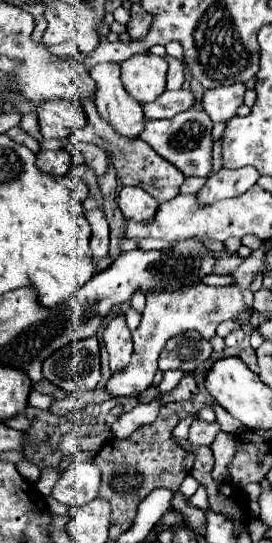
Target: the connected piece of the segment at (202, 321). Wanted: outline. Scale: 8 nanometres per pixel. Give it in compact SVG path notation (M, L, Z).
M198 283L198 287L190 287L186 291L156 291L154 295L148 295L146 309L142 313L142 321L138 329L132 333L134 341L134 355L132 361L126 365L124 371L114 373L106 385L106 389L112 395L138 395L146 387L152 385L154 373L158 369L158 357L164 349L166 341L174 335L186 333L186 331L198 331L204 339L212 339L216 335L216 327L222 321L228 319L242 319L252 317L256 309L252 305L246 305L242 299L242 291L238 285L230 287L210 287L204 283Z

